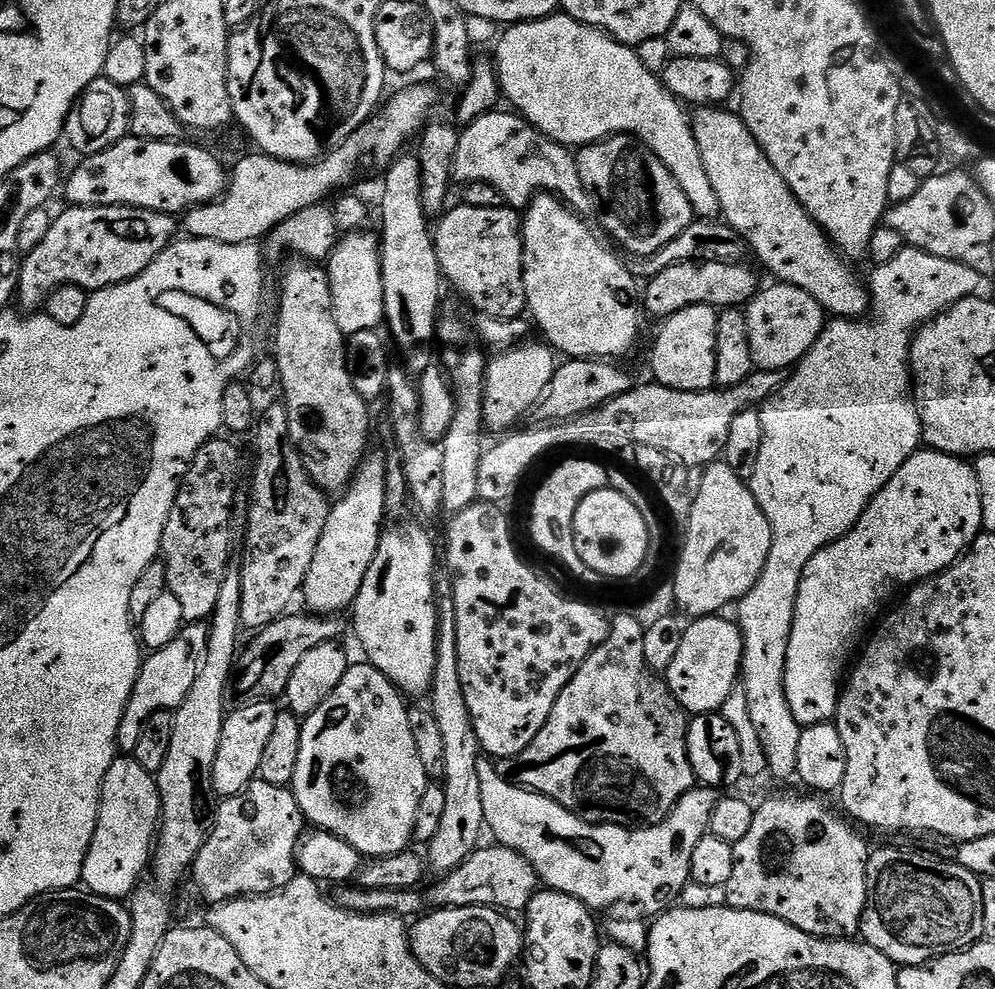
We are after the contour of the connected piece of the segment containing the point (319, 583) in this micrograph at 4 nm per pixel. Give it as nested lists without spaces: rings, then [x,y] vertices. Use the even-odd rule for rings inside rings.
[[[365,455],[352,477],[350,487],[339,497],[340,500],[331,505],[326,522],[326,530],[322,530],[322,538],[318,538],[318,550],[314,550],[314,562],[310,562],[310,570],[306,570],[302,601],[309,613],[325,618],[335,617],[336,612],[351,609],[358,594],[362,590],[362,582],[366,578],[366,570],[370,570],[370,562],[374,562],[374,554],[380,549],[380,537],[386,531],[386,466],[383,455]]]

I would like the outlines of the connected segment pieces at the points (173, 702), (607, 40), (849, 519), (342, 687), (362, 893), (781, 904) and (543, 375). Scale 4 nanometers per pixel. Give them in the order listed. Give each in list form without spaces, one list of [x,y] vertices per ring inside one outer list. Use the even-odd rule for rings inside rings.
[[[207,623],[188,624],[174,642],[155,649],[152,656],[140,665],[140,673],[136,679],[134,690],[130,694],[130,702],[124,711],[122,722],[118,726],[116,747],[121,753],[135,753],[138,738],[142,734],[142,726],[146,718],[165,710],[175,710],[182,706],[186,694],[190,694],[190,686],[194,686],[194,678],[198,678],[200,663],[208,649]]]
[[[553,14],[544,16],[540,20],[526,20],[518,24],[505,27],[503,29],[504,37],[496,44],[496,56],[494,55],[494,67],[496,69],[496,79],[500,81],[500,90],[505,101],[509,100],[511,107],[515,109],[519,115],[523,116],[529,124],[541,132],[542,135],[548,136],[554,142],[565,146],[583,146],[586,144],[594,144],[598,140],[607,140],[609,136],[635,136],[645,148],[651,150],[655,156],[661,160],[666,166],[666,170],[670,170],[670,174],[678,182],[678,186],[682,186],[682,194],[686,194],[687,200],[690,202],[693,213],[700,218],[716,218],[720,216],[720,203],[718,202],[718,194],[714,194],[714,185],[710,182],[710,177],[706,175],[706,166],[702,162],[702,154],[698,151],[698,142],[694,138],[694,130],[692,129],[692,121],[689,113],[684,113],[685,105],[680,100],[672,96],[670,90],[665,88],[664,82],[657,73],[646,70],[646,66],[642,66],[642,62],[638,58],[635,47],[627,44],[619,44],[618,41],[609,36],[607,32],[600,31],[599,28],[591,28],[588,24],[578,22],[574,18],[563,14]]]
[[[906,246],[900,253],[885,264],[877,264],[871,269],[872,280],[870,279],[870,317],[869,318],[832,318],[827,321],[814,346],[809,350],[800,363],[791,369],[786,383],[784,383],[775,396],[771,396],[765,404],[759,409],[762,418],[762,450],[756,463],[756,469],[753,470],[750,477],[750,487],[758,506],[766,514],[770,521],[770,530],[772,531],[772,545],[770,546],[770,558],[766,558],[766,566],[754,582],[754,586],[744,595],[743,600],[739,601],[740,616],[738,623],[740,631],[744,633],[744,667],[742,669],[742,687],[746,690],[746,706],[750,714],[750,722],[754,722],[754,730],[758,730],[758,738],[764,747],[766,762],[768,763],[768,772],[776,775],[780,780],[788,780],[796,776],[796,767],[798,766],[798,742],[802,731],[802,726],[790,714],[790,706],[786,702],[786,686],[784,685],[784,675],[786,674],[786,646],[790,646],[790,630],[794,622],[794,606],[798,598],[800,583],[806,570],[806,562],[814,558],[818,550],[822,550],[827,544],[833,544],[838,538],[846,535],[855,524],[862,518],[866,506],[870,506],[872,499],[898,474],[898,470],[903,464],[911,458],[921,447],[922,437],[920,434],[920,415],[916,409],[916,401],[912,391],[912,378],[910,375],[910,353],[912,350],[912,337],[916,335],[921,324],[932,320],[940,315],[950,306],[954,306],[959,300],[967,300],[969,296],[977,295],[976,280],[978,273],[970,266],[966,266],[957,260],[947,260],[938,258],[921,248]]]
[[[367,662],[353,663],[346,670],[346,674],[342,674],[342,682],[338,682],[338,686],[334,686],[334,694],[330,694],[330,698],[326,698],[326,702],[322,702],[322,706],[318,706],[318,710],[314,710],[314,714],[305,716],[302,720],[302,742],[298,754],[298,767],[294,769],[294,778],[290,785],[290,790],[300,807],[300,813],[304,815],[304,819],[309,825],[316,824],[312,826],[315,826],[319,831],[329,832],[331,836],[342,838],[342,842],[350,842],[350,846],[354,846],[354,850],[358,850],[361,857],[364,858],[393,856],[399,852],[409,851],[416,835],[418,806],[422,806],[422,798],[430,783],[430,777],[422,766],[422,758],[418,758],[418,750],[414,746],[414,734],[410,734],[409,705],[404,704],[403,699],[405,700],[405,697],[400,689],[375,666]]]
[[[481,846],[452,872],[443,873],[440,880],[428,893],[411,888],[410,890],[366,890],[359,886],[344,886],[334,896],[335,904],[358,914],[394,914],[405,918],[416,918],[425,911],[424,900],[429,909],[465,908],[482,906],[503,910],[508,914],[523,913],[538,891],[538,877],[534,866],[521,852],[499,846]]]
[[[805,795],[772,796],[756,808],[754,822],[746,838],[732,845],[734,871],[726,885],[727,907],[773,916],[811,936],[834,940],[855,937],[860,930],[860,919],[864,917],[864,907],[868,905],[870,847],[839,811],[831,812],[820,801],[823,799]]]
[[[524,342],[496,354],[484,369],[484,426],[489,433],[508,434],[544,399],[558,367],[558,356],[547,343]]]

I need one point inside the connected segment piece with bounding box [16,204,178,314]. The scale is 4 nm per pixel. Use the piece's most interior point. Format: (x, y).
(93, 247)

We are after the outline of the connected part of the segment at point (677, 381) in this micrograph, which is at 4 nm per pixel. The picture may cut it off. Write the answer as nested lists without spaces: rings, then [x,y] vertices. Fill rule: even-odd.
[[[692,305],[678,310],[659,326],[660,333],[652,344],[652,372],[655,383],[670,390],[711,392],[716,384],[717,309],[710,305]]]

